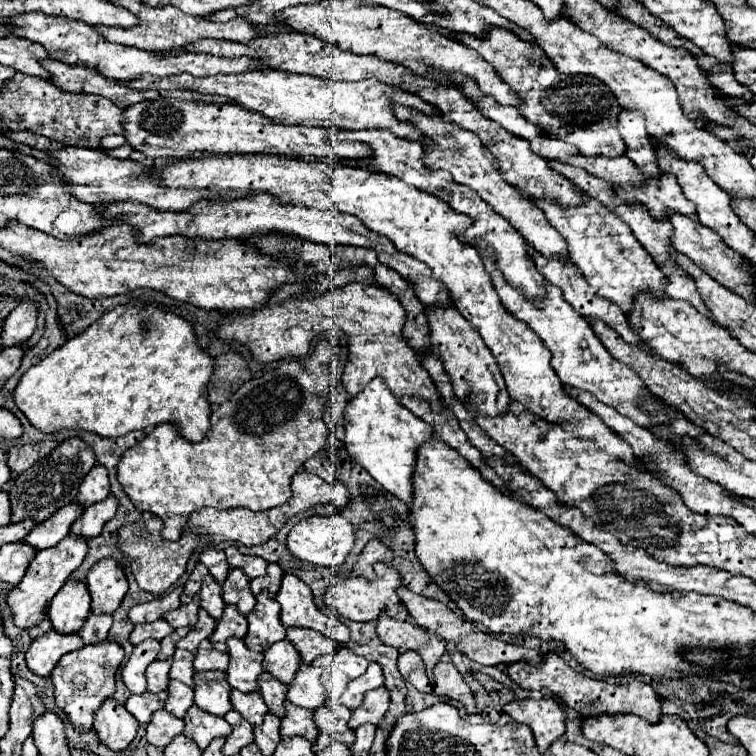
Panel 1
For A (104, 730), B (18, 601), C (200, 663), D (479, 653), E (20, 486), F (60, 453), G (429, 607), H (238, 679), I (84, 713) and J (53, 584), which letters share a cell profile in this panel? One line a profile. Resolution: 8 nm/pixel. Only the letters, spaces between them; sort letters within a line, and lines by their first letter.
A
B J
C
D G
E F
H
I

